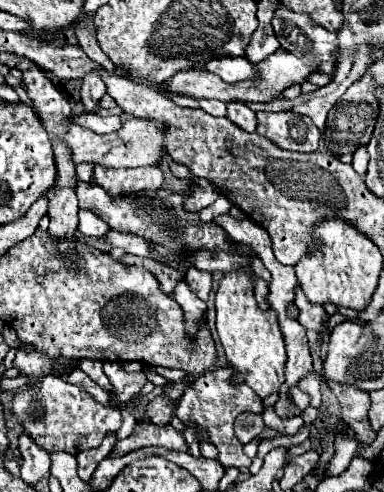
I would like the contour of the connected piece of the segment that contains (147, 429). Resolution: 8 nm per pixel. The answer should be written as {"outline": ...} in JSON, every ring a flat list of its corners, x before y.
{"outline":[[144,421,134,427,130,437,114,445,108,459,118,459,122,457,122,451,136,451,148,445,158,445,170,451,188,451,184,435,178,429,174,429,172,425,154,425,150,421]]}

